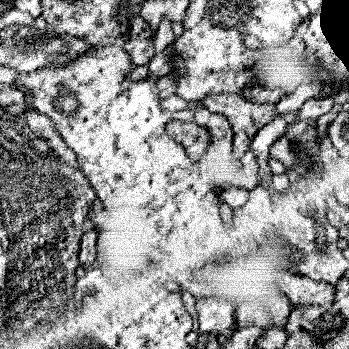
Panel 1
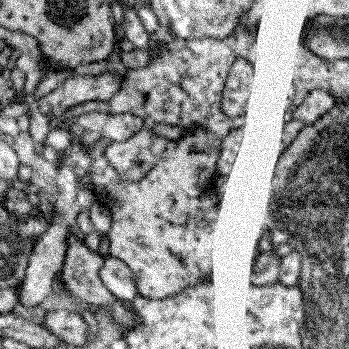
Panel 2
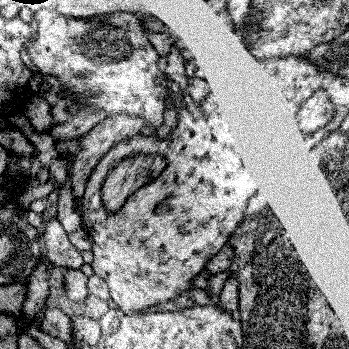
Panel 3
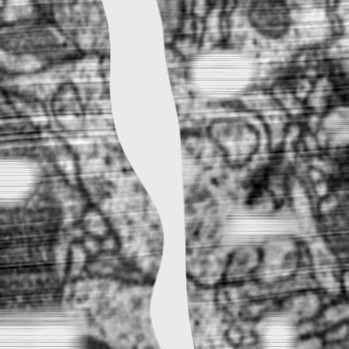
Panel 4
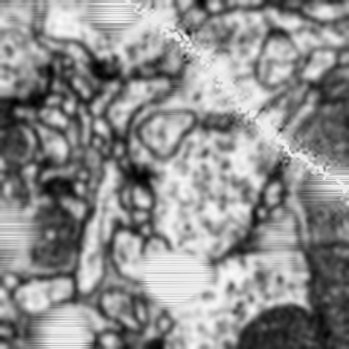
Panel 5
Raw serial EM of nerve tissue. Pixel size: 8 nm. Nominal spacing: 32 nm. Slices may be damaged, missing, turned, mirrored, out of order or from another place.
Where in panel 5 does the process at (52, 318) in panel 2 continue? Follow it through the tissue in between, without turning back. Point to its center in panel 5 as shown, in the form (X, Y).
(117, 304)

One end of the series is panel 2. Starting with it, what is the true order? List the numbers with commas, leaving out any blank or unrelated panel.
2, 5, 4, 3, 1

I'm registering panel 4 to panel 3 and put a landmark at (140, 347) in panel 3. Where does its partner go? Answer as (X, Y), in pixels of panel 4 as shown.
(195, 315)

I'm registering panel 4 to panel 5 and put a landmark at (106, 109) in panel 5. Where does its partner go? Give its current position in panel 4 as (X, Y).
(285, 113)

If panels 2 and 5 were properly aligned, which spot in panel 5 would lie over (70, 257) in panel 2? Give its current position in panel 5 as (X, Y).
(117, 239)

